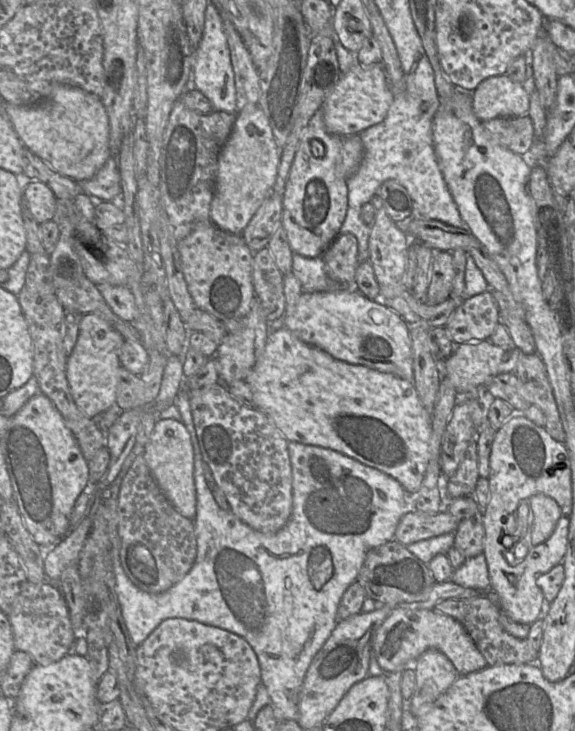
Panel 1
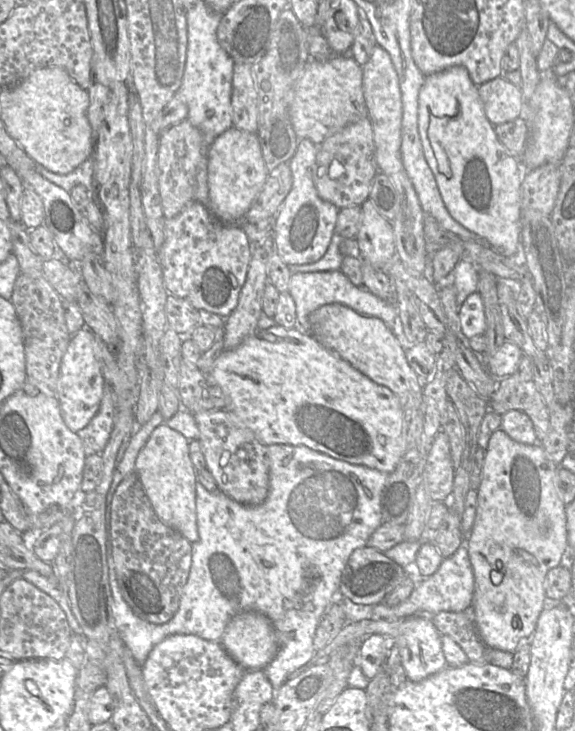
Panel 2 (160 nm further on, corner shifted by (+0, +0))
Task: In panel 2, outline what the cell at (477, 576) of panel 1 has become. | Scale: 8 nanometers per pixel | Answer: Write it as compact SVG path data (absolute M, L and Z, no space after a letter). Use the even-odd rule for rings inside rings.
M463 542L453 555L443 559L441 565L434 574L422 579L416 579L416 586L405 601L394 607L390 607L385 603L374 605L372 619L397 620L415 614L434 616L442 611L462 612L464 610L470 610L474 586L473 569L470 563L466 542Z

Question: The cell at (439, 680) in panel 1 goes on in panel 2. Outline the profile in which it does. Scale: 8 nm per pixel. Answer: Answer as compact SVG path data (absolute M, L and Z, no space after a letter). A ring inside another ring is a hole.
M415 614L397 620L365 619L351 624L344 624L333 640L327 643L323 649L315 652L309 661L308 668L313 665L327 663L330 655L337 648L346 645L349 641L355 641L364 635L380 634L389 638L398 647L401 664L405 670L407 679L412 682L420 682L447 667L442 650L441 634L433 624L432 617L426 614Z

